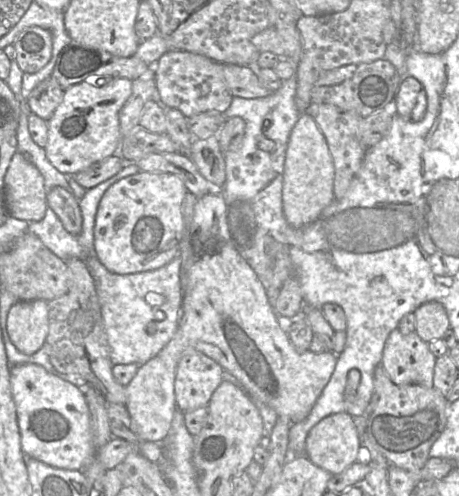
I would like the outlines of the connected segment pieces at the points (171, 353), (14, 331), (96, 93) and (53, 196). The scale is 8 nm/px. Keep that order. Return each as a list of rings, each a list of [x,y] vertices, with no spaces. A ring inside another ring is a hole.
[[[207,194],[205,196],[199,197],[194,206],[194,213],[189,222],[186,223],[186,230],[183,239],[180,242],[178,256],[181,258],[181,285],[183,288],[183,299],[181,306],[181,313],[179,319],[178,328],[173,335],[172,339],[161,349],[161,351],[151,358],[146,363],[140,365],[136,372],[136,375],[130,381],[130,383],[125,387],[126,402],[125,407],[131,417],[132,422],[136,425],[136,432],[143,441],[149,442],[163,442],[168,437],[172,421],[175,412],[178,410],[175,398],[175,376],[177,365],[184,355],[185,350],[195,349],[207,355],[208,357],[215,360],[219,365],[221,365],[227,372],[232,374],[241,383],[242,387],[248,393],[248,395],[264,402],[269,407],[273,408],[279,417],[287,417],[292,423],[304,420],[311,412],[313,406],[315,405],[317,399],[321,395],[323,389],[329,382],[333,371],[335,369],[337,355],[331,351],[325,351],[322,353],[313,353],[309,350],[304,353],[296,351],[292,345],[288,333],[283,330],[279,324],[278,317],[274,307],[269,301],[267,292],[259,277],[255,271],[249,266],[249,264],[241,256],[239,250],[236,248],[229,231],[226,211],[227,203],[222,194]]]
[[[16,301],[7,314],[6,331],[20,352],[26,355],[37,352],[45,343],[49,331],[47,302]]]
[[[91,76],[67,88],[60,105],[48,122],[46,157],[61,173],[74,176],[79,171],[114,155],[121,139],[119,113],[132,93],[132,80]]]
[[[59,186],[47,189],[46,201],[69,233],[78,235],[81,232],[83,219],[79,199],[69,189]]]

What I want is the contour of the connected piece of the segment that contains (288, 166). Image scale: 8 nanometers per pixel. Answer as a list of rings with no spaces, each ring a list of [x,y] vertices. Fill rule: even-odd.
[[[300,114],[289,138],[283,170],[282,202],[287,222],[294,228],[314,222],[334,200],[333,182],[334,164],[325,136],[312,116]]]

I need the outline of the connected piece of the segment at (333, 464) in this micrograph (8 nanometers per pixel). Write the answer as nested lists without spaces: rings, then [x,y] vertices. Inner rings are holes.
[[[346,412],[323,418],[307,435],[305,456],[332,475],[362,459],[357,419]]]

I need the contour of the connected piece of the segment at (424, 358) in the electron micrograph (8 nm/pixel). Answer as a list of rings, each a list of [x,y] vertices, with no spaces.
[[[396,328],[385,342],[380,365],[396,385],[432,387],[436,359],[415,331],[402,333]]]

